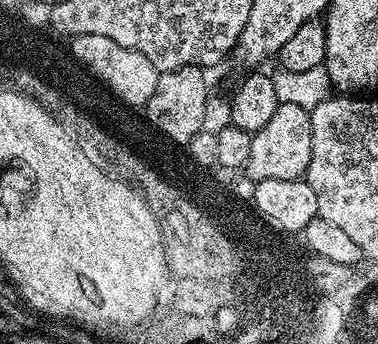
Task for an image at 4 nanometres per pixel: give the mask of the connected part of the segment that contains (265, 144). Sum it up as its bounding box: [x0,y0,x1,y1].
[245,103,313,183]

